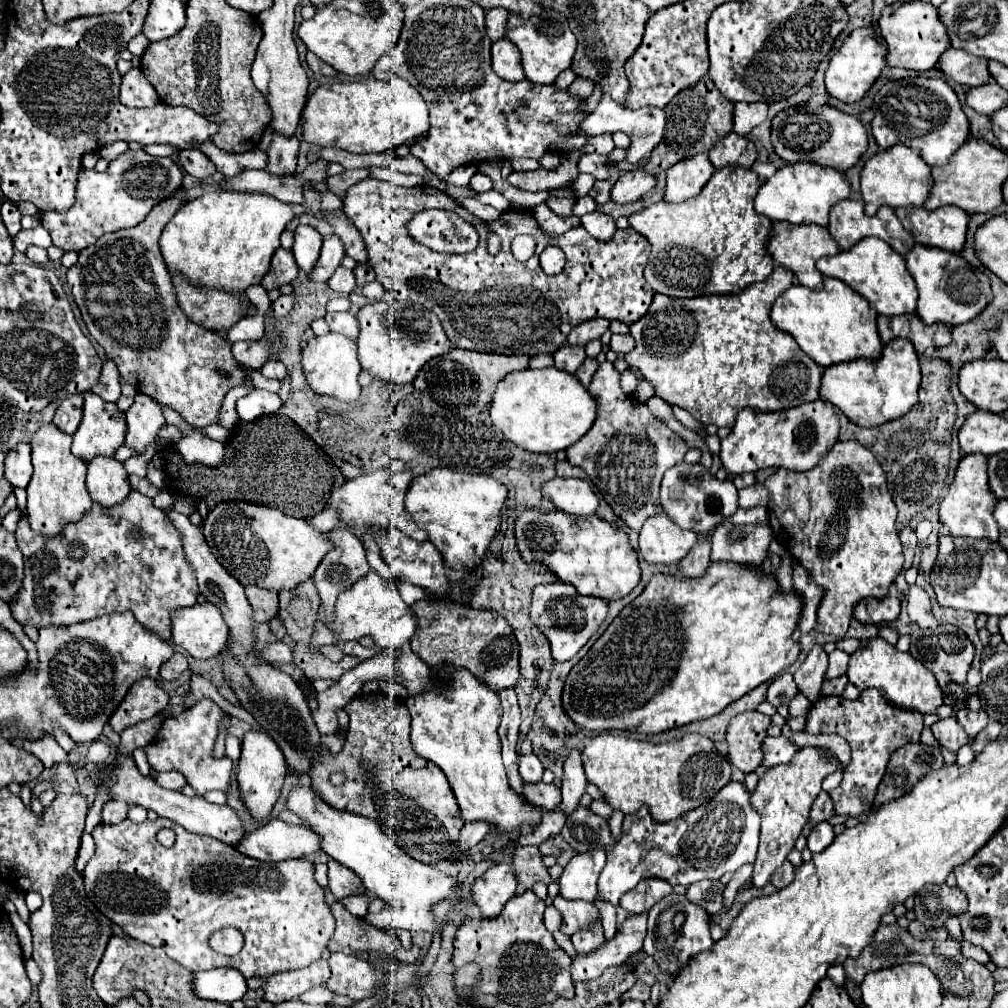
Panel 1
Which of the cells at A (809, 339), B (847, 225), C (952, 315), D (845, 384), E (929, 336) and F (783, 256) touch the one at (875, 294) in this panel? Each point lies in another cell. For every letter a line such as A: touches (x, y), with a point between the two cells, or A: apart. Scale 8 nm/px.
A: touches (856, 291)
B: touches (876, 239)
C: touches (913, 280)
D: apart
E: touches (896, 315)
F: touches (823, 257)

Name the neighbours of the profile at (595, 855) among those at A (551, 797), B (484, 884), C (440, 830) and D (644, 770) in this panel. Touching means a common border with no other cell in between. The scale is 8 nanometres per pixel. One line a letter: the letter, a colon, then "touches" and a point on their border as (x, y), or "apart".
A: apart
B: apart
C: apart
D: apart

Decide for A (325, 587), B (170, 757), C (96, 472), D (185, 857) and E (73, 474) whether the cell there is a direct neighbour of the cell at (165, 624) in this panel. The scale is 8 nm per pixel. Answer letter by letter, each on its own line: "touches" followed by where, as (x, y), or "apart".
A: apart
B: apart
C: touches (112, 504)
D: apart
E: touches (61, 527)

